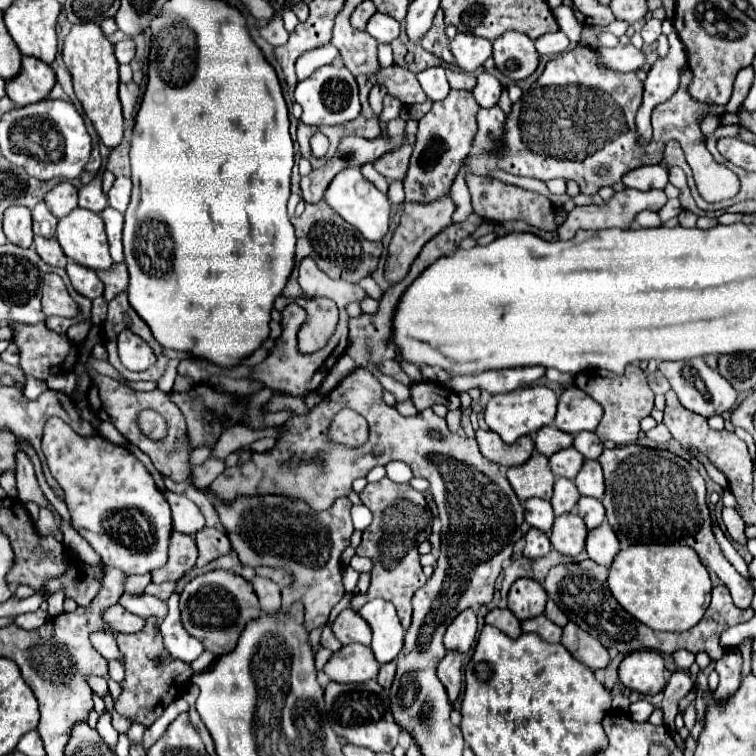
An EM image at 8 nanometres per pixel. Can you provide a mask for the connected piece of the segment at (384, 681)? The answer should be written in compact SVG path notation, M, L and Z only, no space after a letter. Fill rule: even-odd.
M384 663L380 665L380 673L378 673L378 683L384 687L384 689L390 689L392 685L392 679L394 679L394 673L396 673L396 663Z

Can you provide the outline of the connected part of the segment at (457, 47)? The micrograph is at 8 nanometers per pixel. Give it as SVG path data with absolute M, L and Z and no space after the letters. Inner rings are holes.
M458 33L450 43L456 63L464 71L476 71L492 55L492 43L470 33Z

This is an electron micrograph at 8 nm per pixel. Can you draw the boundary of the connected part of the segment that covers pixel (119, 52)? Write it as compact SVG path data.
M124 39L114 45L114 55L118 63L130 63L134 59L134 53L136 53L136 45L132 39Z

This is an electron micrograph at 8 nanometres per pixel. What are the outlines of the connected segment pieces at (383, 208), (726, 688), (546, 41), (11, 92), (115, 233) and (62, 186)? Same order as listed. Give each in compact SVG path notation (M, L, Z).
M350 167L338 173L334 181L328 185L324 201L350 225L354 225L368 241L382 241L390 227L390 199L386 193L378 191L366 177L362 177L360 169Z
M728 649L722 659L716 661L716 673L720 675L718 689L714 693L714 699L722 699L728 693L734 693L734 689L740 683L740 671L742 671L742 657L738 649Z
M562 31L542 35L540 39L536 39L536 49L538 49L540 55L564 53L564 51L568 49L568 37L566 37Z
M24 55L20 73L6 81L6 93L16 105L24 107L46 99L54 83L56 75L48 63Z
M106 207L100 217L104 219L106 225L106 235L110 241L110 255L114 259L114 263L122 263L124 261L124 253L122 253L122 213L118 213L112 207Z
M58 183L54 189L50 189L44 197L44 203L48 205L48 209L52 211L54 217L66 217L72 209L78 207L78 189L70 183Z

